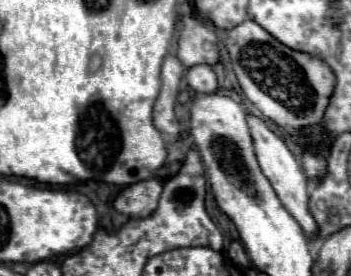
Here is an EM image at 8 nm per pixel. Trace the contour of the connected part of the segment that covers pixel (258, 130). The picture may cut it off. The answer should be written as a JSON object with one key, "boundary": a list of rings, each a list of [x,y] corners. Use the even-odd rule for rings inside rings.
{"boundary":[[[248,114],[246,120],[248,120],[250,134],[252,134],[256,158],[258,158],[258,164],[260,164],[264,176],[270,180],[270,184],[272,184],[272,188],[276,190],[276,194],[278,194],[280,202],[284,204],[284,208],[298,220],[298,224],[304,228],[306,236],[312,240],[318,228],[316,228],[314,218],[312,218],[310,212],[308,212],[308,180],[306,180],[306,176],[304,176],[298,160],[294,158],[294,154],[292,154],[292,150],[288,148],[288,144],[286,144],[278,134],[274,134],[274,132],[266,126],[266,122],[264,122],[262,118]]]}

